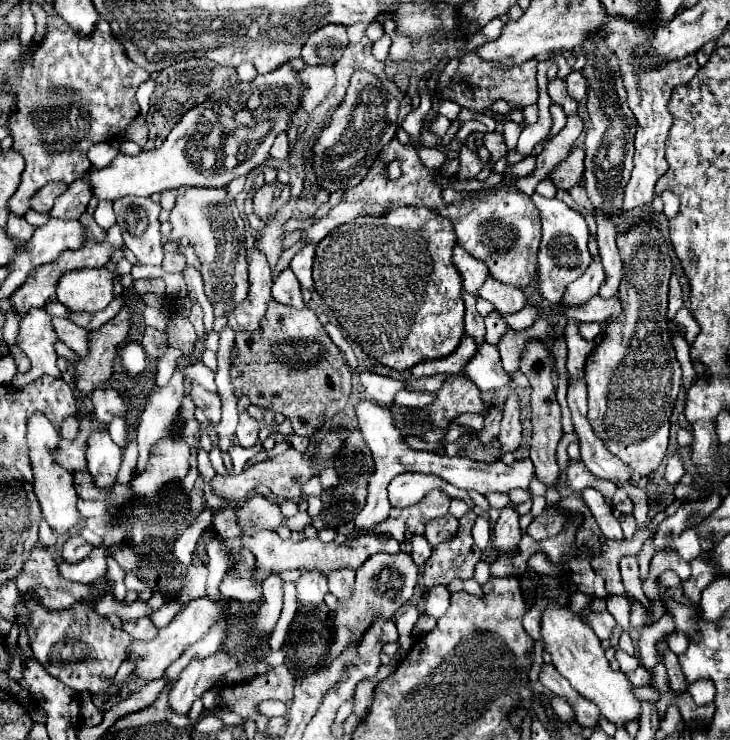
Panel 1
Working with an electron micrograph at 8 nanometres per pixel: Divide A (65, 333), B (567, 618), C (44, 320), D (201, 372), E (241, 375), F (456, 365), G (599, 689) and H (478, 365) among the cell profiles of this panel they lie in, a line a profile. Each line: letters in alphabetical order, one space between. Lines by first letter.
A
B G
C
D
E
F
H

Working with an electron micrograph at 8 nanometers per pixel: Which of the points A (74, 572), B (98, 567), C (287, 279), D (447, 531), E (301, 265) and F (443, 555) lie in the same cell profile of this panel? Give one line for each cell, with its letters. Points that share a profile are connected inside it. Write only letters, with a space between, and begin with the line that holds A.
A B
C
D
E
F

